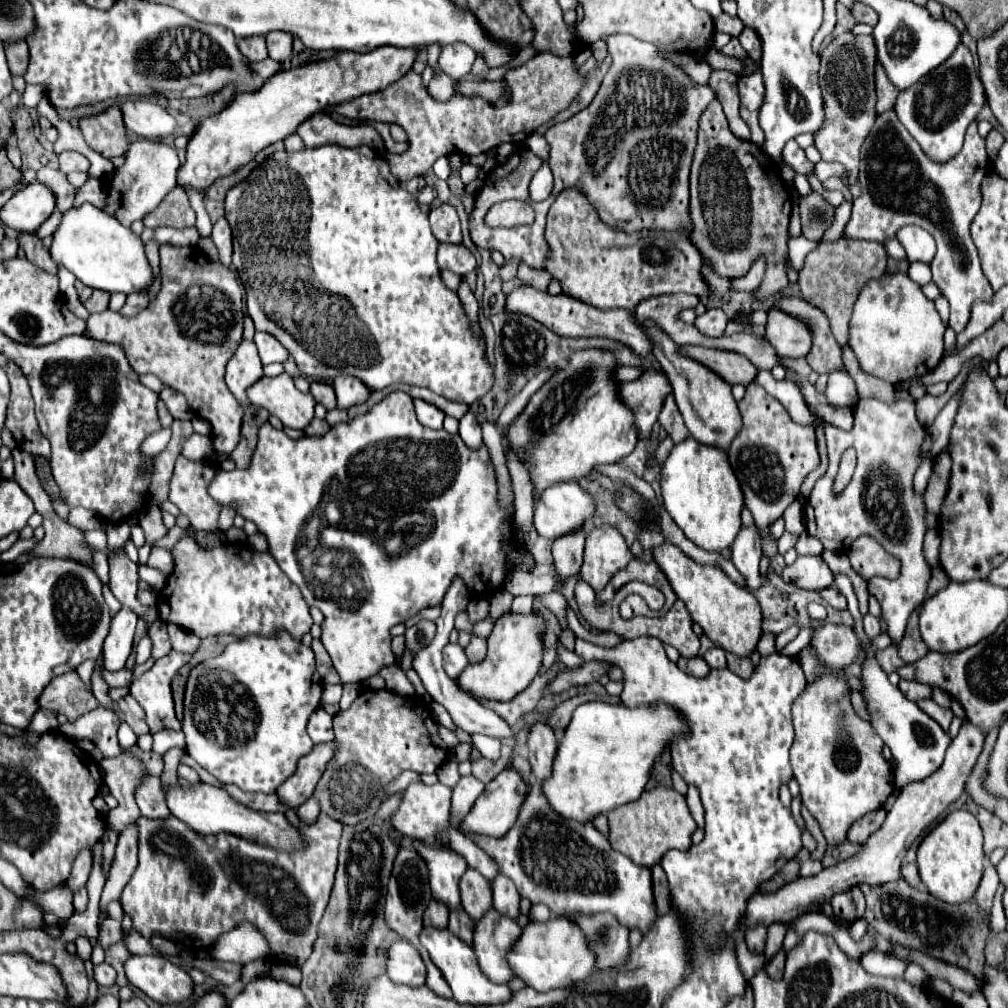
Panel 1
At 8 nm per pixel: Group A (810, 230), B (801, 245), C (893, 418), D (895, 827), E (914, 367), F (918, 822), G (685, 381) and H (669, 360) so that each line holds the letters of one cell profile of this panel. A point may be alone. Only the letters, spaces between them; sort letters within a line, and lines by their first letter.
A
B
C
D F
E
G H

